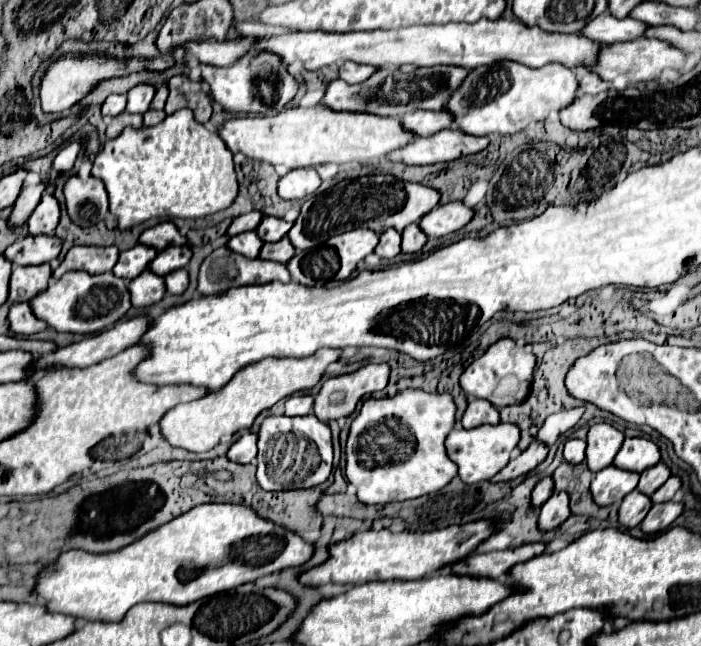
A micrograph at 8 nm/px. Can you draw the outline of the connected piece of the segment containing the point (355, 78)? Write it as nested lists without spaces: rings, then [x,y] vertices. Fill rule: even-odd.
[[[346,62],[340,68],[340,78],[346,80],[348,84],[362,84],[372,76],[372,72],[378,72],[380,68],[372,68],[372,64],[356,64],[356,62]]]

